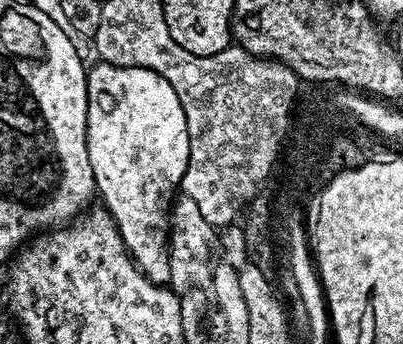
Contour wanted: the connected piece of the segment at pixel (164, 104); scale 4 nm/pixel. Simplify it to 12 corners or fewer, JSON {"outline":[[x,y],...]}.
{"outline":[[87,72],[87,152],[129,257],[169,284],[189,161],[175,86]]}

